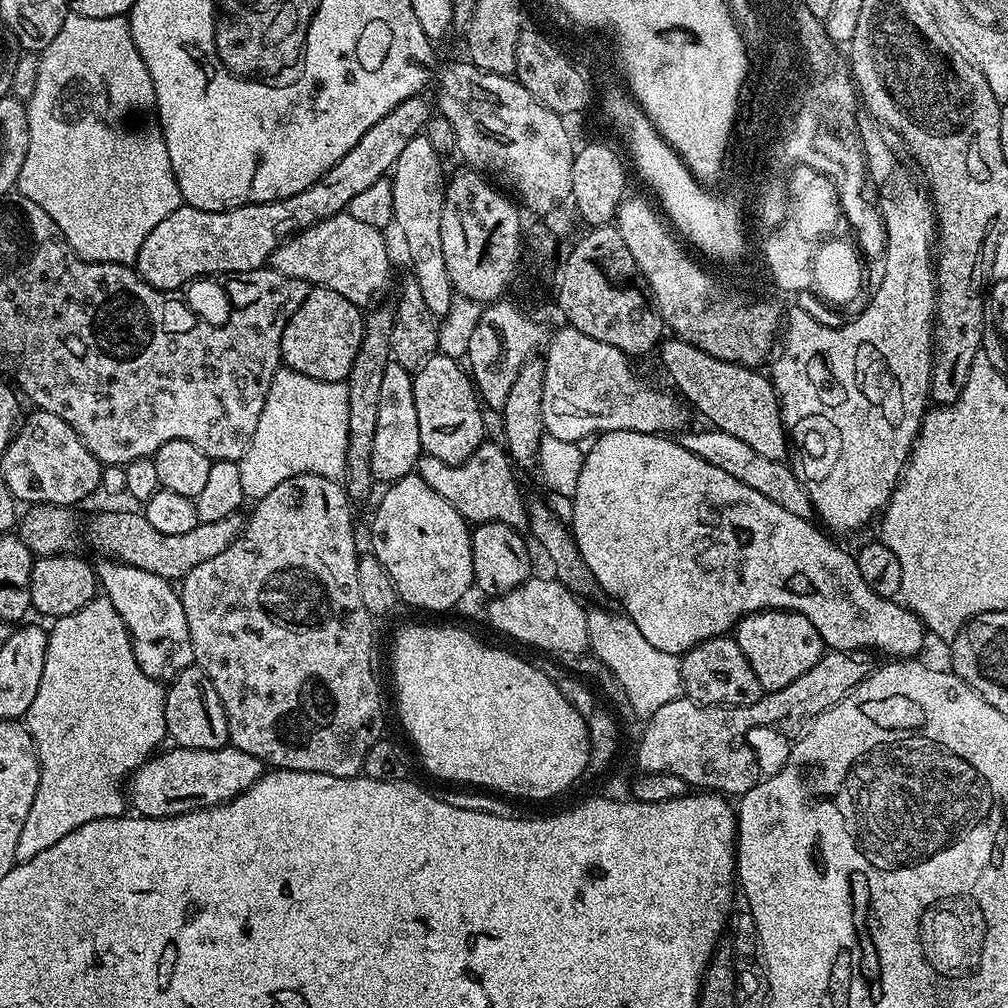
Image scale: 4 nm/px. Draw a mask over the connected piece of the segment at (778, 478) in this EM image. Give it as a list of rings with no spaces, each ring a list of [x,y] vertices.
[[[704,426],[701,432],[692,431],[681,431],[678,436],[680,444],[686,446],[690,454],[698,454],[698,458],[706,458],[710,466],[718,466],[718,470],[738,478],[738,482],[746,482],[750,490],[758,490],[758,494],[766,494],[770,502],[778,502],[778,506],[790,510],[790,514],[798,514],[798,518],[809,518],[813,515],[812,503],[808,500],[806,490],[800,484],[800,477],[789,465],[787,468],[784,460],[766,458],[750,446],[746,446],[746,442],[734,438],[734,434],[726,434],[711,426]]]

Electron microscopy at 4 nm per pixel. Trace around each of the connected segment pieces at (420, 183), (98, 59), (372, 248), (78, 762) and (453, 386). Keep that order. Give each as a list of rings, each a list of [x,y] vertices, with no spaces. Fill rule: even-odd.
[[[417,138],[402,150],[390,179],[394,190],[394,224],[405,228],[404,244],[412,259],[411,275],[422,286],[422,299],[430,306],[430,314],[443,318],[451,310],[454,289],[450,274],[444,268],[442,258],[442,206],[446,187],[446,172],[440,169],[442,157],[430,146],[430,142]]]
[[[69,14],[66,22],[62,22],[62,30],[58,30],[54,42],[50,42],[50,46],[46,46],[43,52],[39,53],[39,59],[34,94],[26,101],[30,146],[26,150],[26,162],[22,162],[19,195],[30,198],[30,202],[38,202],[38,206],[42,206],[42,210],[46,210],[50,218],[54,218],[64,241],[83,260],[135,265],[138,250],[142,250],[142,242],[146,242],[150,230],[154,230],[154,226],[158,226],[162,218],[170,218],[170,214],[174,214],[174,210],[182,206],[182,201],[178,182],[174,178],[174,170],[170,166],[170,154],[166,154],[166,142],[160,129],[160,117],[156,115],[154,82],[150,82],[150,70],[146,70],[146,62],[142,62],[142,54],[138,54],[138,46],[134,46],[127,15],[110,20],[106,18],[85,20]]]
[[[345,210],[288,237],[274,250],[270,266],[278,274],[304,280],[310,286],[334,290],[334,294],[342,294],[342,298],[350,298],[350,302],[368,306],[375,296],[387,290],[388,279],[392,276],[384,235],[381,229],[358,222],[358,218]]]
[[[97,595],[96,599],[91,600],[86,606],[82,606],[82,610],[61,616],[53,624],[56,625],[48,632],[46,666],[42,666],[42,683],[38,686],[38,694],[34,694],[34,702],[30,702],[30,710],[26,717],[26,727],[32,735],[32,741],[36,743],[36,757],[40,760],[40,781],[38,790],[34,794],[34,802],[30,806],[30,814],[26,814],[26,826],[22,826],[22,834],[18,834],[17,861],[29,860],[34,858],[34,854],[42,854],[42,850],[54,846],[54,842],[58,842],[58,838],[66,838],[66,834],[78,830],[78,826],[86,826],[86,822],[125,815],[128,777],[135,772],[138,766],[147,762],[148,757],[163,745],[160,743],[165,743],[168,734],[166,714],[164,713],[165,685],[161,681],[152,680],[146,674],[142,674],[142,670],[134,658],[132,640],[128,636],[126,626],[122,622],[118,610],[114,610],[114,606],[108,601],[107,596]]]
[[[441,354],[431,356],[421,368],[415,369],[412,377],[412,385],[414,386],[414,410],[418,414],[418,438],[420,439],[421,449],[429,456],[442,458],[442,462],[450,462],[451,464],[466,462],[466,458],[470,458],[470,454],[474,454],[474,450],[478,450],[478,446],[485,443],[486,436],[484,436],[484,416],[480,413],[480,410],[482,411],[482,401],[477,395],[476,389],[473,387],[472,377],[466,371],[465,365],[454,357],[448,357]]]

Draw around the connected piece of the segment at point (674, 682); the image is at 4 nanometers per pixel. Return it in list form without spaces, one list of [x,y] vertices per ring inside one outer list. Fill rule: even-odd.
[[[604,608],[591,609],[588,612],[588,646],[591,655],[596,655],[608,667],[607,675],[620,685],[637,717],[647,718],[662,710],[666,702],[681,699],[684,683],[680,673],[680,656],[666,654],[666,650],[650,646],[650,642],[642,638],[642,630],[634,626],[630,617],[616,612],[607,612]]]

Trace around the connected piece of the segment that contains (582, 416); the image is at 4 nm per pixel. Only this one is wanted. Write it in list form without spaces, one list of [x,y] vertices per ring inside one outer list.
[[[563,327],[558,330],[556,328],[551,333],[551,340],[546,345],[548,356],[543,357],[542,422],[547,435],[563,440],[584,442],[584,439],[587,441],[601,432],[614,430],[676,434],[689,427],[689,405],[683,399],[673,395],[671,391],[659,392],[658,389],[651,388],[646,381],[639,380],[632,373],[633,361],[625,356],[622,350],[606,342],[598,342],[598,338],[590,338],[590,334],[582,334],[582,330],[577,328]]]

